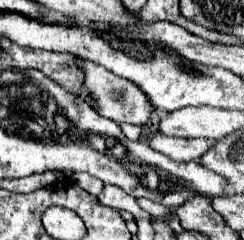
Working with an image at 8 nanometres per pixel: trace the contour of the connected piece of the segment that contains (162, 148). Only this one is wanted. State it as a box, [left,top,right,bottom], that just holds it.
[147,135,215,161]

